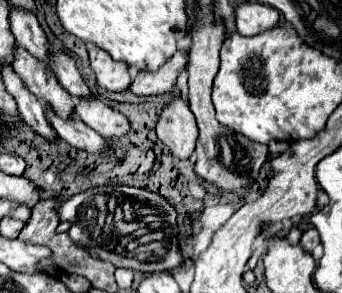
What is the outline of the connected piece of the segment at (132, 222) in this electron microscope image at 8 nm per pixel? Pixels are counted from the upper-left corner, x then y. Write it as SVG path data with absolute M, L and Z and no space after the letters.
M96 186L64 198L58 204L60 222L70 222L68 236L86 248L92 256L108 260L116 268L140 270L140 272L172 272L184 264L184 256L178 244L178 210L174 204L158 192L134 188L134 186Z

